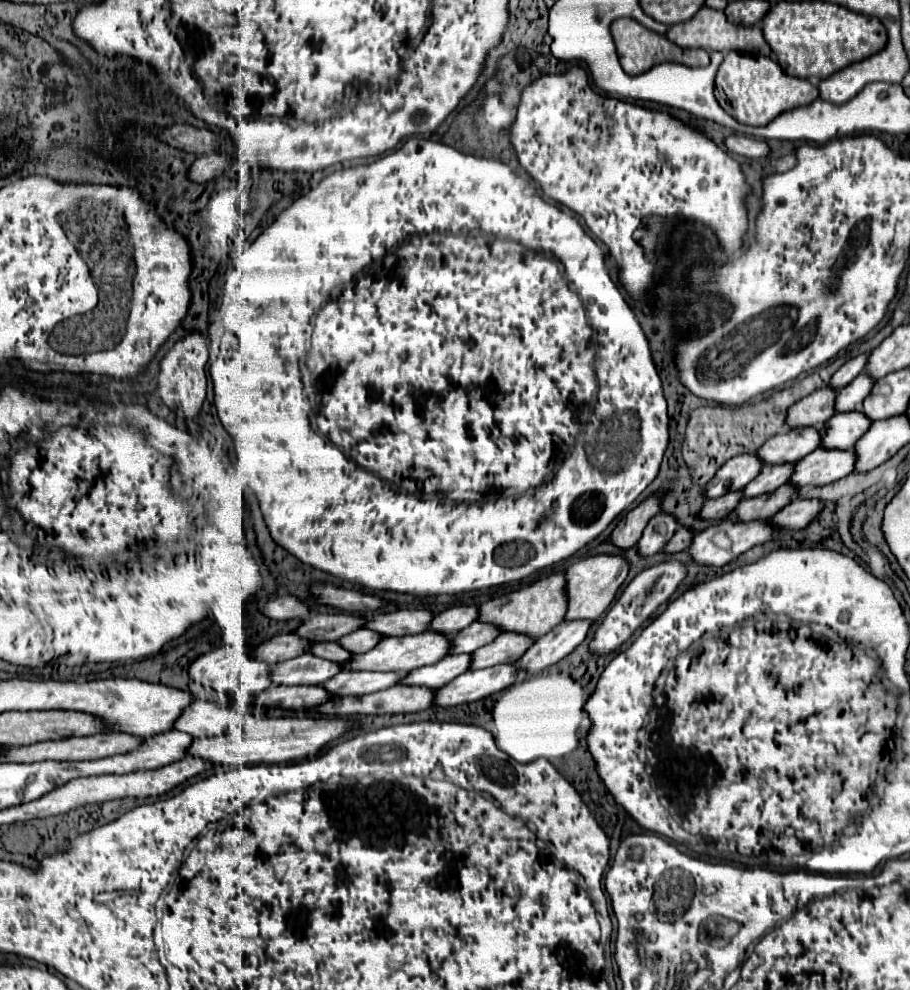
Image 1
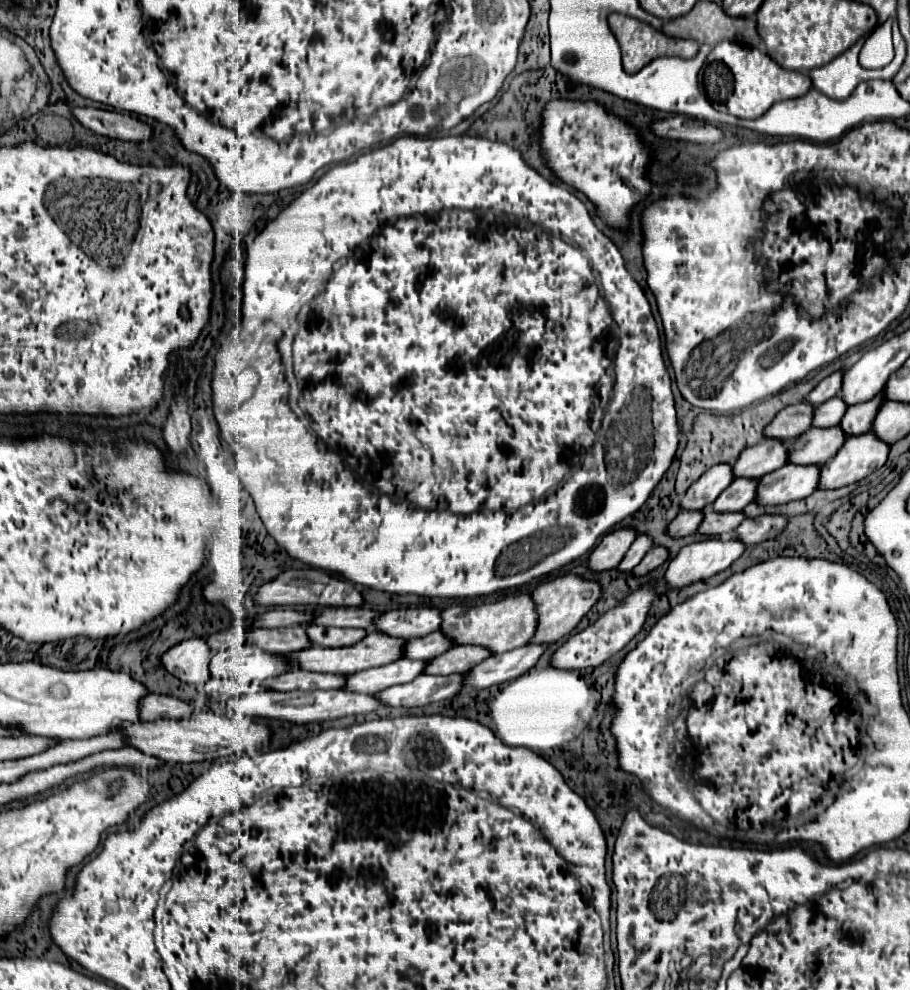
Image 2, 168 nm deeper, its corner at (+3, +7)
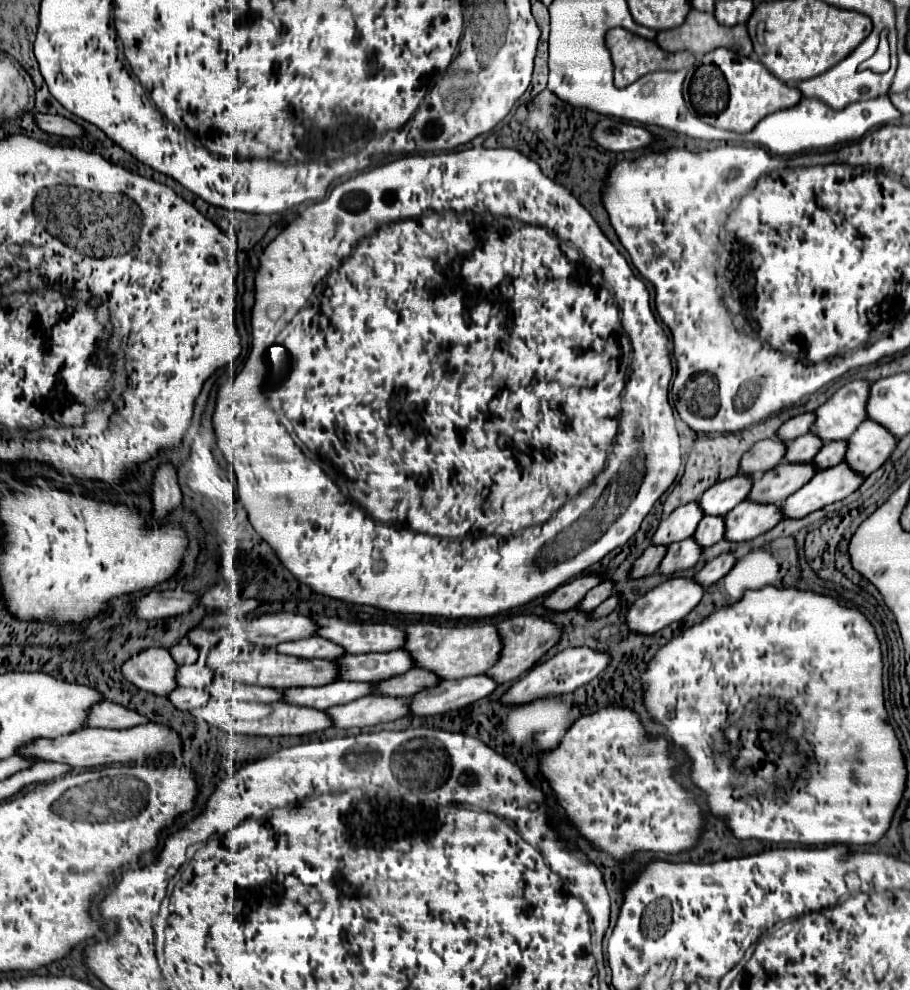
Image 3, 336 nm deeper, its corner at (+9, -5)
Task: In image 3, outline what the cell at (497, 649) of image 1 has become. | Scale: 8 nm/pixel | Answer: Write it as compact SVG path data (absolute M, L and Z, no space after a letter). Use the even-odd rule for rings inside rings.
M414 668L414 670L408 670L408 674L400 674L396 678L380 682L376 692L378 694L412 698L414 694L418 694L426 686L434 686L438 682L440 682L440 678L434 672L428 672L428 670L422 670L422 668Z

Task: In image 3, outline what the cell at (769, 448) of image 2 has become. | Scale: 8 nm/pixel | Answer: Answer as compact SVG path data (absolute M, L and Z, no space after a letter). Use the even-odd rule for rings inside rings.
M736 474L726 480L716 482L700 498L704 514L728 514L732 506L740 504L752 490L752 478L748 474Z

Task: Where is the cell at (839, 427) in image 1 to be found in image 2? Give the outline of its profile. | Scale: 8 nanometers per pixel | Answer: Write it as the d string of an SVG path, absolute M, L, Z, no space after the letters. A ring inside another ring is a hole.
M840 426L834 428L810 428L806 434L800 434L794 442L788 444L788 462L794 464L816 464L822 466L844 444L846 436Z

